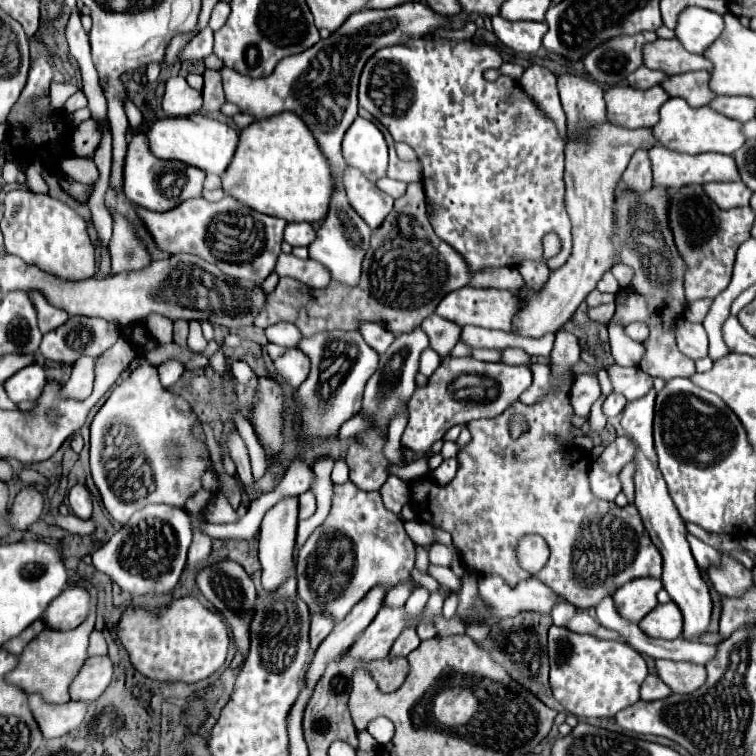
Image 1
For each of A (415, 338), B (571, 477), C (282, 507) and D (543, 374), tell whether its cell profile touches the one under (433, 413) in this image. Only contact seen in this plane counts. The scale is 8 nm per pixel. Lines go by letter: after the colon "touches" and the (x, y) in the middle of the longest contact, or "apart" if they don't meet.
A: touches (411, 395)
B: touches (496, 416)
C: apart
D: touches (531, 381)

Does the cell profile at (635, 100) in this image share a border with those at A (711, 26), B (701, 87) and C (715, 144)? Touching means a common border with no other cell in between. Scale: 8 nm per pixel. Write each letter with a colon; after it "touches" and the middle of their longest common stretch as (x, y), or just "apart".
A: apart
B: touches (664, 91)
C: touches (659, 113)

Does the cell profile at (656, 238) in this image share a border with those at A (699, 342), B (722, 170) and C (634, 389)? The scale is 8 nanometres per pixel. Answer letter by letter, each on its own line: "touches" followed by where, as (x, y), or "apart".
A: touches (677, 345)
B: touches (664, 187)
C: touches (646, 372)

